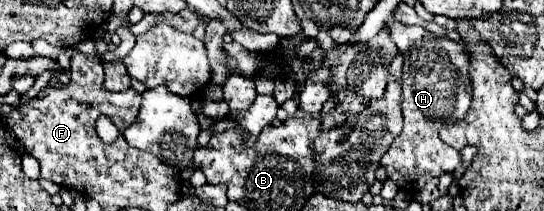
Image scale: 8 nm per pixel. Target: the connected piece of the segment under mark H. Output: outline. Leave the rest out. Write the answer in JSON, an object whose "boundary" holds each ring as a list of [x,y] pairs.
{"boundary":[[[389,20],[385,28],[389,28],[393,42],[403,52],[405,64],[401,78],[403,132],[381,158],[381,166],[397,186],[403,186],[402,190],[415,195],[428,180],[443,172],[453,172],[461,164],[459,152],[439,138],[439,120],[463,114],[471,104],[469,56],[461,44],[449,38],[439,38],[421,26],[405,26],[397,20]]]}

